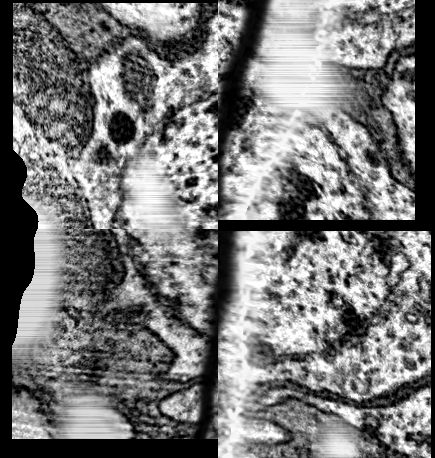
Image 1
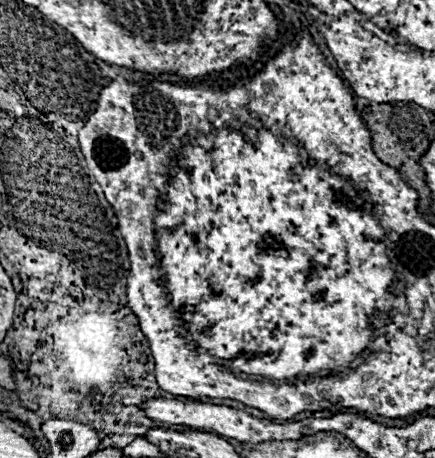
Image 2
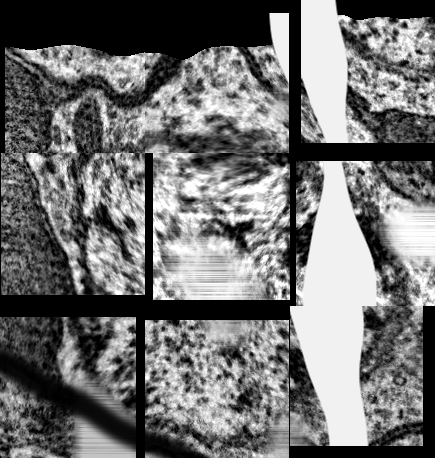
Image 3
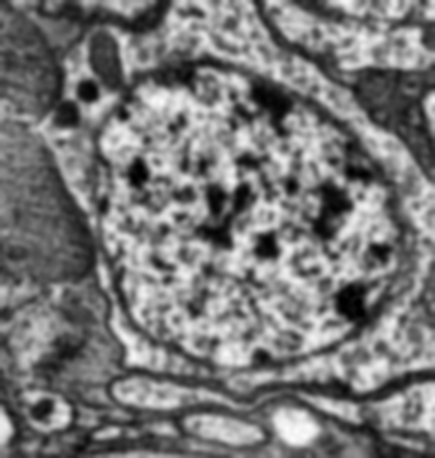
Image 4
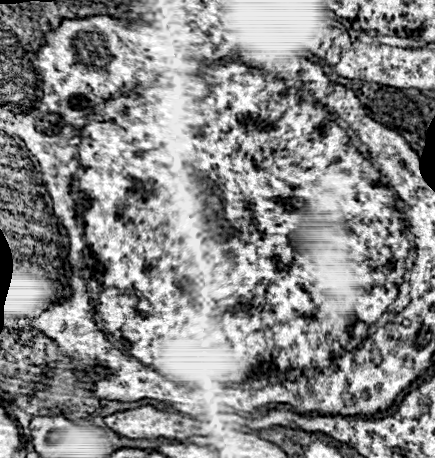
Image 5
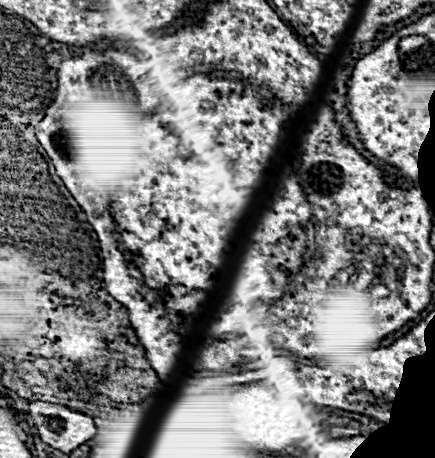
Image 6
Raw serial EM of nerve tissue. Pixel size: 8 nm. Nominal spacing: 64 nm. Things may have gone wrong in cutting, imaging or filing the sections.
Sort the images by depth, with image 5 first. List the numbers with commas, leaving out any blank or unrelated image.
5, 1, 4, 3, 6, 2

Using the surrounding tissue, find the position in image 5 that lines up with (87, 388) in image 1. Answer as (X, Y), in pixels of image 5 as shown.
(42, 400)

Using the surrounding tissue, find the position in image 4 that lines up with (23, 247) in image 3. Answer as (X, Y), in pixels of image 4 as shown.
(46, 210)

